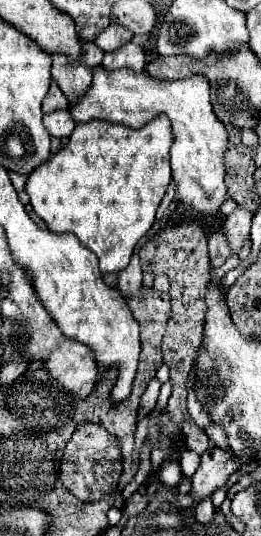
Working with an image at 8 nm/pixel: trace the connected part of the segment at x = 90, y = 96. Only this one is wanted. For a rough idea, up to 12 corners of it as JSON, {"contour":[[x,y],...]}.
{"contour":[[94,66],[76,122],[172,122],[182,206],[216,214],[228,134],[206,76]]}

